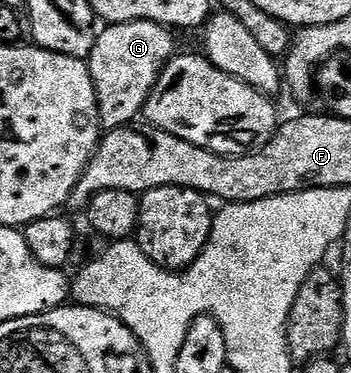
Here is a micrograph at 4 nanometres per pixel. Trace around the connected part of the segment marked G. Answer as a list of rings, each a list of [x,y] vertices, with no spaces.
[[[146,20],[108,24],[97,33],[96,43],[86,61],[98,100],[100,124],[105,131],[117,130],[141,117],[158,76],[177,53],[175,37],[177,35],[169,27]]]

